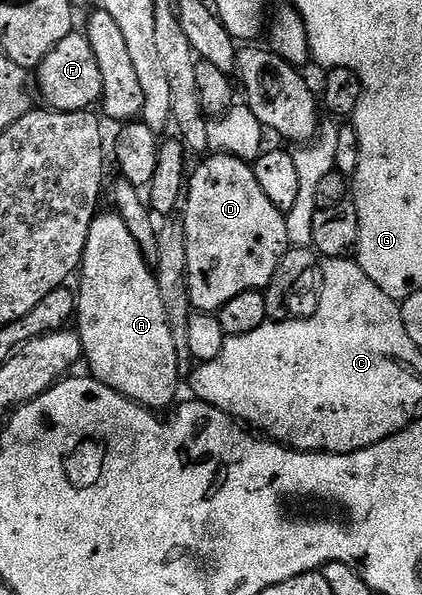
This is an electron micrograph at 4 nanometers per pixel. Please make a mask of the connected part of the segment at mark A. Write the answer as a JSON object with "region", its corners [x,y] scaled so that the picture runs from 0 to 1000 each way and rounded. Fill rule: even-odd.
{"region":[[[275,355],[237,356],[220,368],[216,387],[211,388],[211,402],[201,408],[201,422],[197,424],[197,444],[182,459],[182,474],[187,472],[187,486],[182,484],[182,558],[192,570],[192,583],[201,602],[201,613],[209,613],[213,632],[225,639],[249,644],[249,650],[258,650],[268,657],[277,657],[289,667],[303,667],[306,672],[320,674],[327,681],[344,682],[346,687],[360,691],[396,691],[417,679],[415,666],[424,661],[424,645],[429,635],[422,627],[419,588],[410,580],[410,561],[403,556],[400,539],[393,536],[389,511],[382,506],[382,487],[374,481],[374,469],[363,457],[360,447],[348,445],[346,435],[336,432],[334,415],[315,402],[313,390],[296,382],[296,373],[287,368],[287,361]]]}

